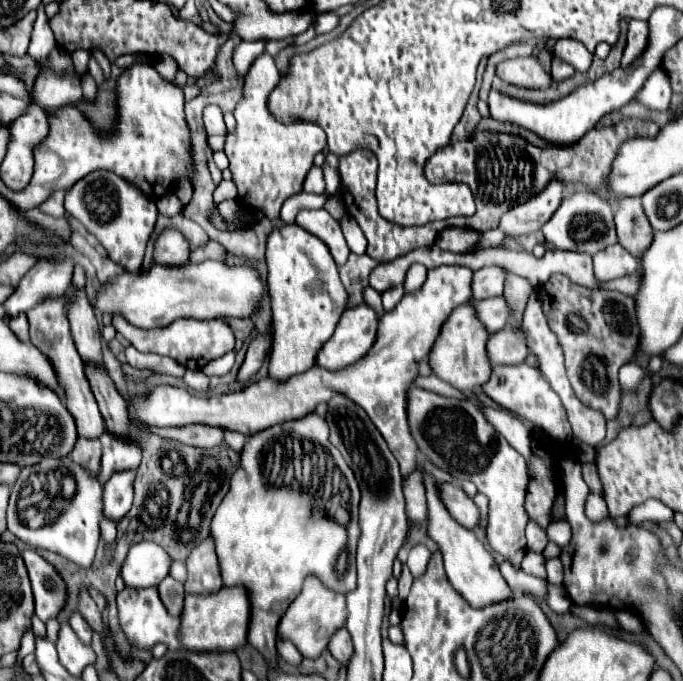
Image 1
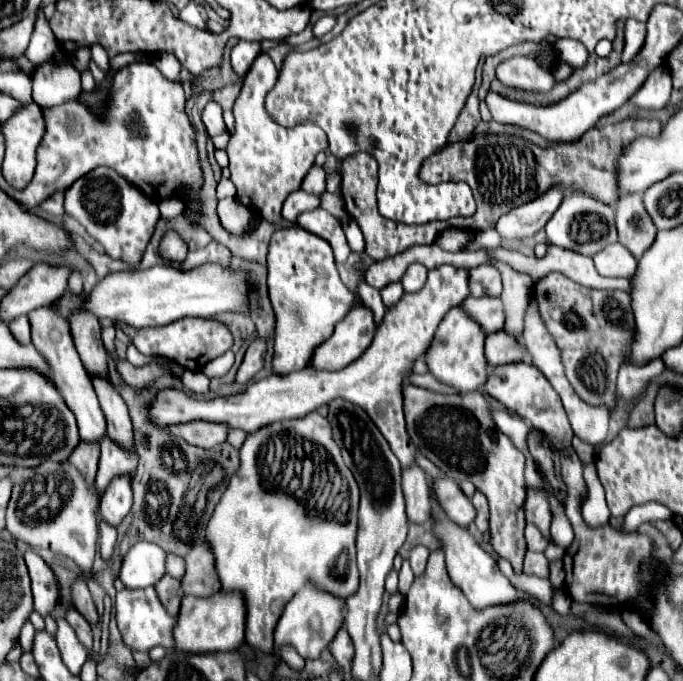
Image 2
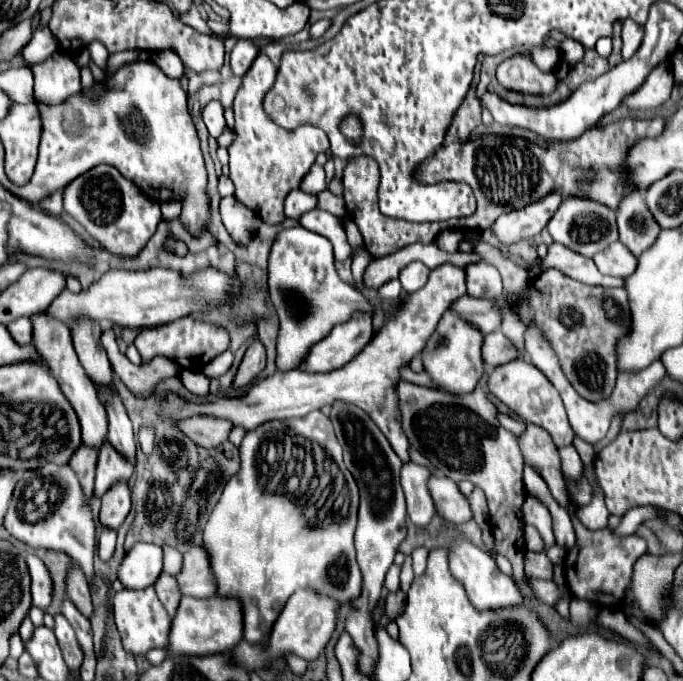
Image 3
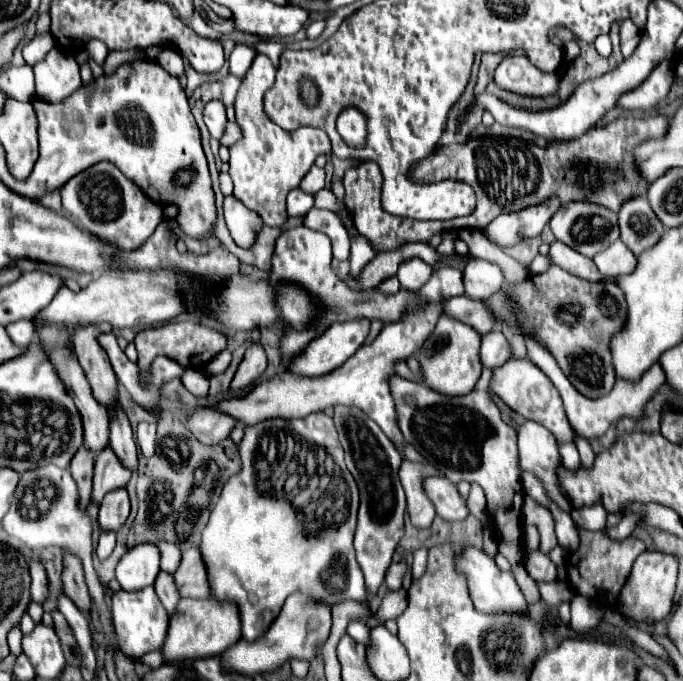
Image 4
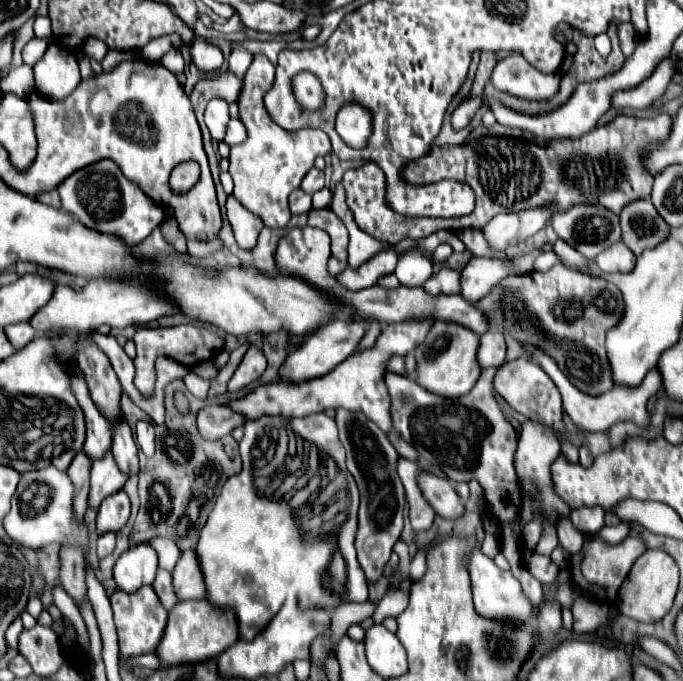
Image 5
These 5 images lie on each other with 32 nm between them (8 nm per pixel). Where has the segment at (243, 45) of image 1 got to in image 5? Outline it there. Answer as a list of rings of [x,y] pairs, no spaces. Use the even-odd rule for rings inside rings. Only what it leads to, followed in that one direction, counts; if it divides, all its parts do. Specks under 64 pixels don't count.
[[[234,48],[232,54],[230,54],[230,58],[228,58],[228,70],[232,74],[236,74],[238,78],[242,78],[246,74],[250,62],[252,62],[252,52],[250,50],[246,50],[246,48]]]

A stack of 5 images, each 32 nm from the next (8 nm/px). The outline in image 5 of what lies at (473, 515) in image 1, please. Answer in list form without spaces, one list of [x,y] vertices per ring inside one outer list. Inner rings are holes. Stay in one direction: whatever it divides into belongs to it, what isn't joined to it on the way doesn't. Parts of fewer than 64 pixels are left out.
[[[422,472],[420,478],[418,478],[418,484],[420,484],[422,494],[432,504],[432,508],[436,510],[438,516],[450,518],[450,520],[456,520],[456,518],[464,516],[466,508],[464,508],[460,496],[456,494],[450,480],[438,478],[438,476],[428,474],[428,472]]]

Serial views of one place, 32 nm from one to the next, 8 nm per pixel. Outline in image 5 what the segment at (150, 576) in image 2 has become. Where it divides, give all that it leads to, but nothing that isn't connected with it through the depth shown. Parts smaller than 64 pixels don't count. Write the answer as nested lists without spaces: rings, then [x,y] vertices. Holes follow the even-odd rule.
[[[150,544],[132,546],[114,566],[114,580],[120,590],[136,592],[144,584],[152,584],[158,570],[158,556]]]

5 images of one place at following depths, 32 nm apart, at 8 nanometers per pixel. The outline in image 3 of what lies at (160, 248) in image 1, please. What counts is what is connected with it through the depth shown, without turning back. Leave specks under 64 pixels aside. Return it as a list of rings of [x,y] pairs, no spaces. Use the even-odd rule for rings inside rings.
[[[170,236],[166,242],[164,242],[164,248],[176,256],[184,256],[186,254],[186,244],[174,236]]]

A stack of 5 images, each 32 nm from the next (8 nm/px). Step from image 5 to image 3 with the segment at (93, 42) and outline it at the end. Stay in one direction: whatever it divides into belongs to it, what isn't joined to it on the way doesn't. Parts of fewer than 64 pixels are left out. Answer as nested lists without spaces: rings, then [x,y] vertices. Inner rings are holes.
[[[92,42],[92,44],[88,46],[88,50],[90,50],[90,56],[92,56],[92,60],[96,62],[96,66],[100,66],[102,70],[106,70],[108,50],[104,48],[104,44],[100,44],[100,42]]]

